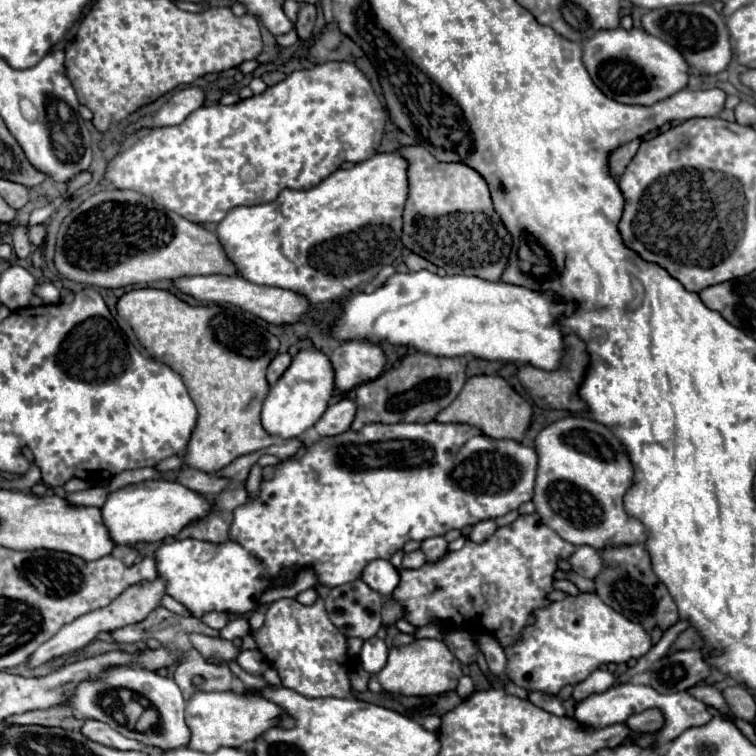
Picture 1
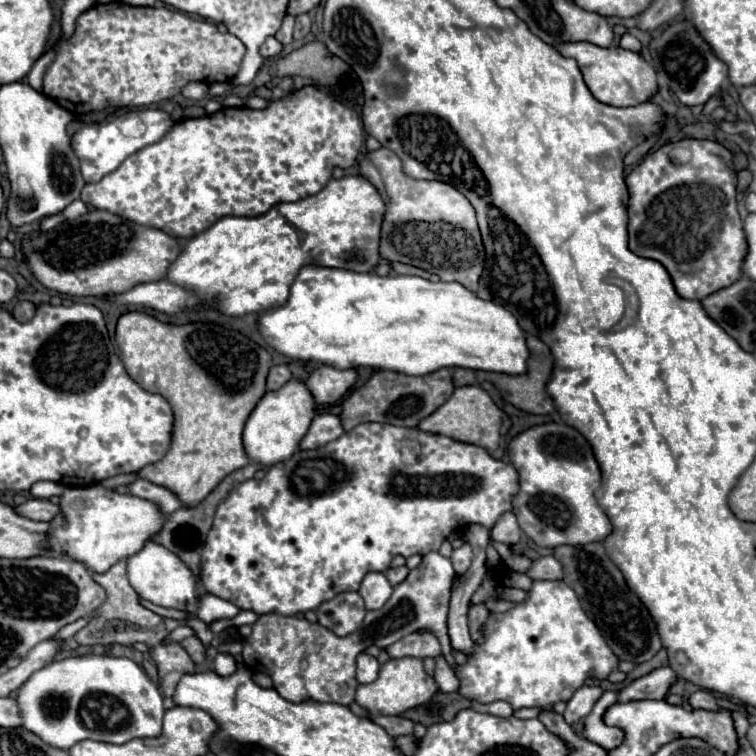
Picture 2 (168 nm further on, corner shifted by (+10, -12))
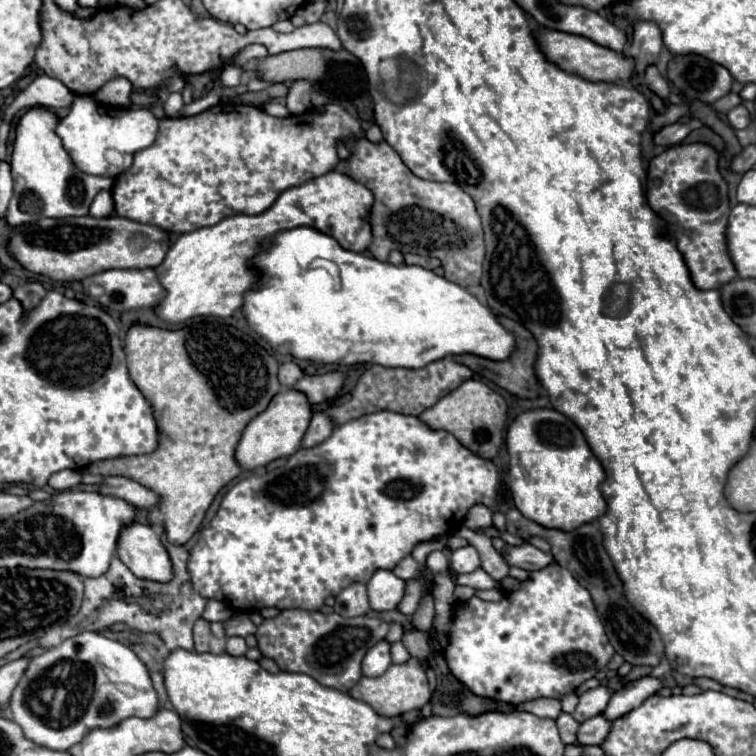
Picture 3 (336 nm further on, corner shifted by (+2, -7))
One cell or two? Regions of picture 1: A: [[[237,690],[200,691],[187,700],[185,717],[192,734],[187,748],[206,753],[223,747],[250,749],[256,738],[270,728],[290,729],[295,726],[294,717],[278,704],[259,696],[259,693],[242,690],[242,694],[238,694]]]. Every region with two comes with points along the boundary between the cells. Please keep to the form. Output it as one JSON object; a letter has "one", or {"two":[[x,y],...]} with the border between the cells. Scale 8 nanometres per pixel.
{"A":"one"}

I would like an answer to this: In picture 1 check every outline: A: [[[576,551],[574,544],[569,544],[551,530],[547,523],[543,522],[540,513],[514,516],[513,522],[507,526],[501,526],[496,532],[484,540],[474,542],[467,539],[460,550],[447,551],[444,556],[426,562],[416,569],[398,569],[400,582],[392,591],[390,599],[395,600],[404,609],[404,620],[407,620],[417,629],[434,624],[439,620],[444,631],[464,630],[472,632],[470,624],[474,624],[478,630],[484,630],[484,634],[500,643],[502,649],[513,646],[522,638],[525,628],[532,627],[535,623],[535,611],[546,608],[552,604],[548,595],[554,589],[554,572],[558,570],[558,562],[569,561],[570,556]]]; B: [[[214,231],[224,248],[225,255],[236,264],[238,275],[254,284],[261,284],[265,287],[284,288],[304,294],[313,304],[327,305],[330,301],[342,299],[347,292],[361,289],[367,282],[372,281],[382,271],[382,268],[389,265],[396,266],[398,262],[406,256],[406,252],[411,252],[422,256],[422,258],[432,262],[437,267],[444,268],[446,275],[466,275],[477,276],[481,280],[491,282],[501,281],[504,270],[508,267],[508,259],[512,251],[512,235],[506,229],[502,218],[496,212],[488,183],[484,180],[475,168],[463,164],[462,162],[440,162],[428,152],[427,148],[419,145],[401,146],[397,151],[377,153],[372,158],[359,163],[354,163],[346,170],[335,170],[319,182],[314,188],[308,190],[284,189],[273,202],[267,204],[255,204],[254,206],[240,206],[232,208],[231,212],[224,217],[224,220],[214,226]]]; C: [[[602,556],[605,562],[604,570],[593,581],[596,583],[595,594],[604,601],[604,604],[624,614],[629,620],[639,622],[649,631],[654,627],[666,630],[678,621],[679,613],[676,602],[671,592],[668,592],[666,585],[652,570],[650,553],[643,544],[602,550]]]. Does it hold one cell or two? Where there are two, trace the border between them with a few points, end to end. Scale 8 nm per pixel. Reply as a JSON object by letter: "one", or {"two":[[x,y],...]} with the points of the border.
{"A":"one","B":{"two":[[396,151],[408,163],[408,192],[402,212],[400,238],[406,251]]},"C":"one"}

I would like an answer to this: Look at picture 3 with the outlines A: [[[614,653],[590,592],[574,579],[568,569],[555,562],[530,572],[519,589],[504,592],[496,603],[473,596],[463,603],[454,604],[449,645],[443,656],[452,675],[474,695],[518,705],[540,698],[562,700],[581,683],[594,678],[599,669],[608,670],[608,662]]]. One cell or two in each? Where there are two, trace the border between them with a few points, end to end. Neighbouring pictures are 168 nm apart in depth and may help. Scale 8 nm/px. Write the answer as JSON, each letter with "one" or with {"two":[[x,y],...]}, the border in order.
{"A":"one"}

